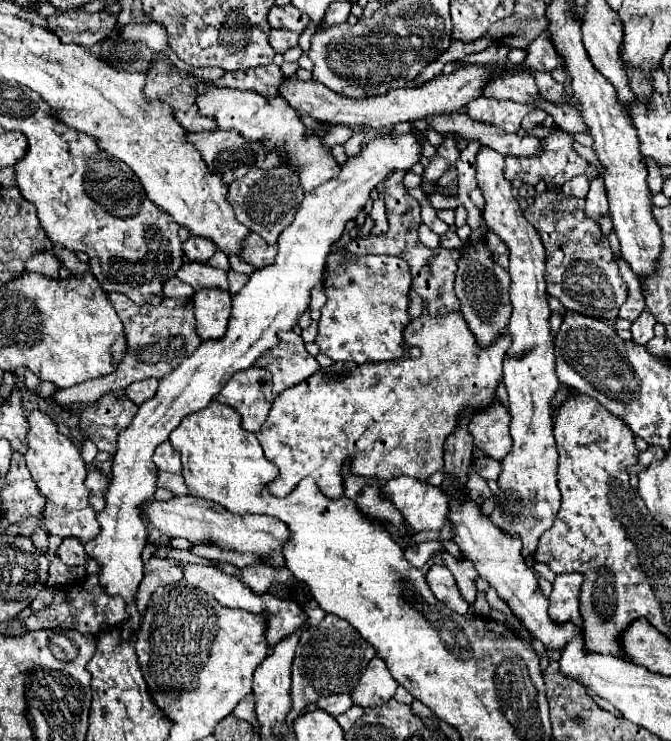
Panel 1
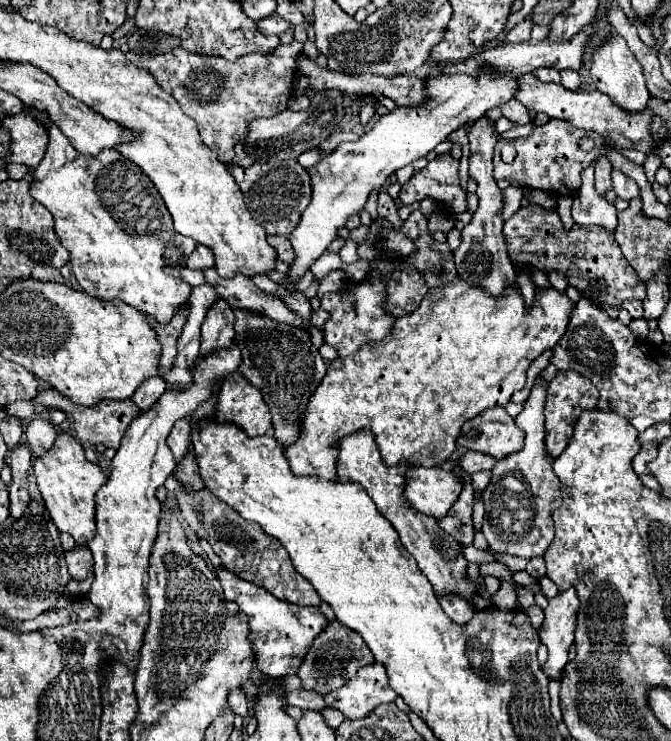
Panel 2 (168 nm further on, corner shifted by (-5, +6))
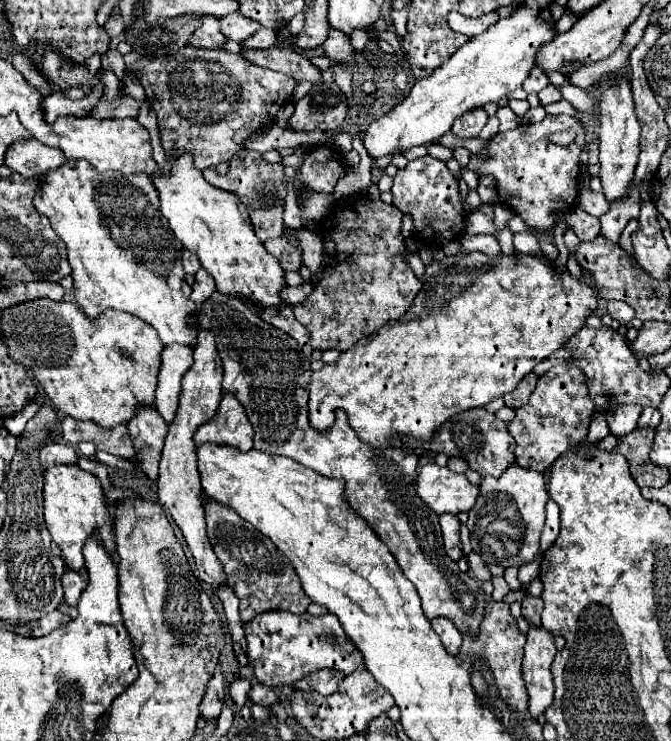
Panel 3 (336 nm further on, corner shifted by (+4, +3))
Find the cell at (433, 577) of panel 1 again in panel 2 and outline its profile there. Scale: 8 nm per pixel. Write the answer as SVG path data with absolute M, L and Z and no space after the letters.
M442 596L442 598L438 598L438 602L440 602L442 610L446 612L446 616L450 616L450 620L458 626L464 626L474 616L474 608L460 596Z

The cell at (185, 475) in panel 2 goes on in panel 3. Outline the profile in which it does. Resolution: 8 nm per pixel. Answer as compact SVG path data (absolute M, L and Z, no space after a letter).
M201 329L197 333L197 345L193 351L193 365L185 373L183 391L181 391L181 407L177 409L177 419L169 425L169 433L165 437L165 447L161 453L159 463L159 477L157 477L157 495L161 505L171 513L173 521L179 525L193 557L199 579L211 585L225 585L225 575L221 575L221 563L213 553L213 547L205 535L205 511L201 503L201 481L197 475L197 455L195 455L195 439L193 433L199 425L213 419L215 411L219 409L221 399L221 381L223 381L223 367L221 357L215 345L215 333L209 329Z

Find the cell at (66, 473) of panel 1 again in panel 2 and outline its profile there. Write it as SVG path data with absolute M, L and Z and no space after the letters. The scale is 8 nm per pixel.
M58 434L52 450L34 462L34 474L52 522L60 532L68 532L78 546L86 546L96 534L94 494L106 484L106 474L96 464L86 460L80 442L68 434Z

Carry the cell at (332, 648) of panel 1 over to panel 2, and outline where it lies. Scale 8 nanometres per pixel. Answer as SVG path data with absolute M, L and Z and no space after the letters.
M336 620L328 624L328 628L314 640L310 652L306 654L302 666L298 668L298 676L302 678L302 684L306 690L318 692L318 694L328 694L332 690L342 688L350 678L356 676L358 668L374 662L372 652L366 648L366 642L352 632L350 628L344 628Z

